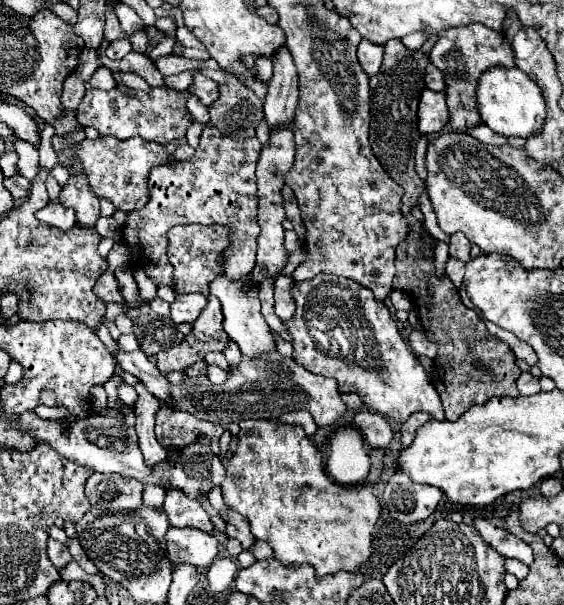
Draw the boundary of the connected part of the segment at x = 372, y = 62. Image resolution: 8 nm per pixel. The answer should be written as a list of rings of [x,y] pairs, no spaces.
[[[361,40],[359,44],[359,50],[357,50],[357,58],[363,66],[363,70],[369,74],[369,76],[375,76],[379,72],[379,66],[381,66],[381,60],[383,60],[383,46],[371,46],[369,40]]]

